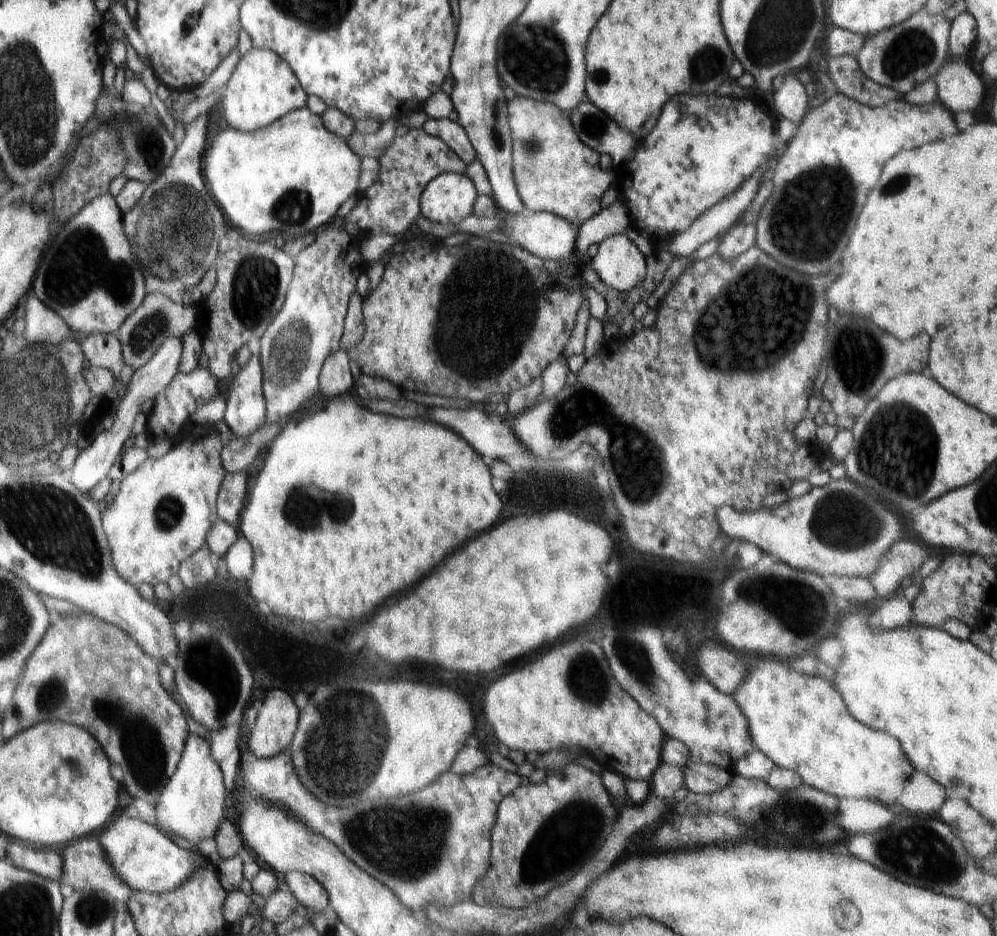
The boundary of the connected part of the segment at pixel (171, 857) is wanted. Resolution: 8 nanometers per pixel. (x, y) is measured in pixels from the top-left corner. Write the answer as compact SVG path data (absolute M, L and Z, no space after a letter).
M125 815L111 822L98 836L114 871L134 891L157 894L172 892L180 888L193 876L195 869L207 860L197 849L174 841L157 827Z

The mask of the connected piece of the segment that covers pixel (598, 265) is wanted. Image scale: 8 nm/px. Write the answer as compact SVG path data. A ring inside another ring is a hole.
M624 234L607 237L597 247L592 267L606 287L630 291L645 279L645 257Z

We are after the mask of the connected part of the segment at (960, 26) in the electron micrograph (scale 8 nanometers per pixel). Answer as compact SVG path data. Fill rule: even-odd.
M967 11L958 14L950 22L949 56L969 56L971 54L977 36L975 25L974 18Z

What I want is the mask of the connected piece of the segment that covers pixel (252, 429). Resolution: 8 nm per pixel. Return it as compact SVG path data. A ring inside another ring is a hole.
M252 354L249 362L232 380L224 422L234 438L255 433L265 422L262 378L260 358Z

